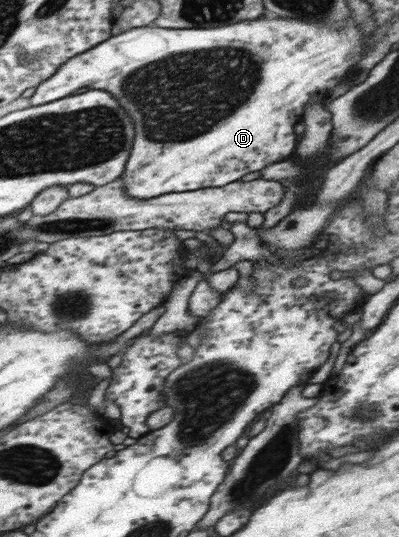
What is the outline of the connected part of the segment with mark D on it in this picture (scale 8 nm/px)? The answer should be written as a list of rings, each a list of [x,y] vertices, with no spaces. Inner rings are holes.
[[[255,19],[251,23],[235,23],[235,25],[227,25],[227,27],[209,27],[209,29],[167,29],[165,27],[136,27],[120,33],[119,37],[111,37],[98,46],[91,48],[85,55],[77,55],[71,58],[71,63],[65,62],[63,71],[59,71],[59,75],[53,75],[51,79],[47,79],[47,83],[41,83],[41,87],[30,97],[30,106],[39,107],[47,103],[53,103],[75,94],[80,94],[83,87],[87,89],[105,89],[113,93],[123,107],[127,107],[127,111],[131,111],[131,115],[135,115],[135,127],[139,127],[137,131],[137,139],[135,139],[135,151],[131,153],[131,163],[127,165],[127,175],[123,175],[125,183],[127,183],[127,195],[137,197],[137,199],[153,199],[153,197],[161,197],[165,193],[177,193],[177,191],[195,191],[201,187],[223,187],[227,183],[239,180],[245,173],[251,171],[259,171],[261,167],[273,163],[273,161],[281,161],[285,155],[289,155],[295,147],[295,135],[293,135],[293,125],[295,121],[299,121],[299,109],[307,105],[309,99],[315,98],[315,89],[319,95],[328,95],[331,87],[337,83],[337,79],[359,59],[363,58],[365,47],[361,47],[361,43],[365,41],[365,37],[361,35],[361,31],[357,27],[353,27],[351,19],[345,27],[335,29],[335,27],[327,27],[321,23],[305,23],[305,21],[295,21],[295,19]]]

